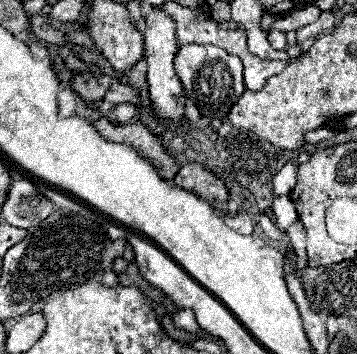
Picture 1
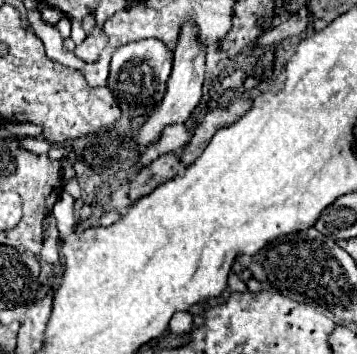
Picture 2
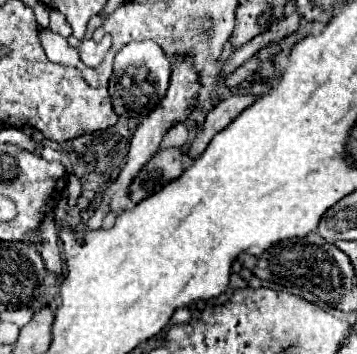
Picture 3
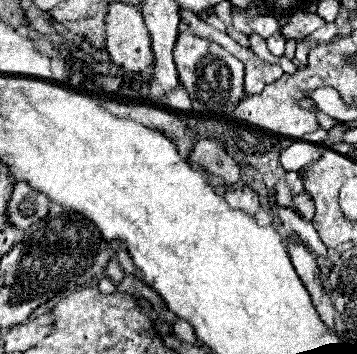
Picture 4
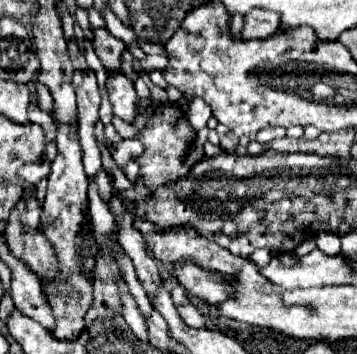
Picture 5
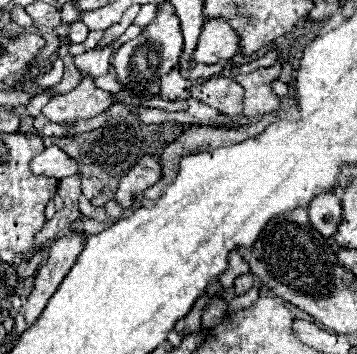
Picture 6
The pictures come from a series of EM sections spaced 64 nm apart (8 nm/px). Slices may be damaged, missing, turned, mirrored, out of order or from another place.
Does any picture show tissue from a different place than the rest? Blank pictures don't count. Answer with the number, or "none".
5

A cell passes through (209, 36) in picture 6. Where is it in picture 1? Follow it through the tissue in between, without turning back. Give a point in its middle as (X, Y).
(109, 26)

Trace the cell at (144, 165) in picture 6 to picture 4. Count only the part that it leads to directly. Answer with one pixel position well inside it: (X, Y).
(206, 154)

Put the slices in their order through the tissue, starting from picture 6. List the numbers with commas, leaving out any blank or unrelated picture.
6, 4, 1, 2, 3

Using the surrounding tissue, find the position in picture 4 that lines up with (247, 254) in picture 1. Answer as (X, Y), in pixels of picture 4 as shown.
(255, 236)

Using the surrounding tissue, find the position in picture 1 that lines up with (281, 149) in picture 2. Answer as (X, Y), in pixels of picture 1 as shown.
(65, 165)

